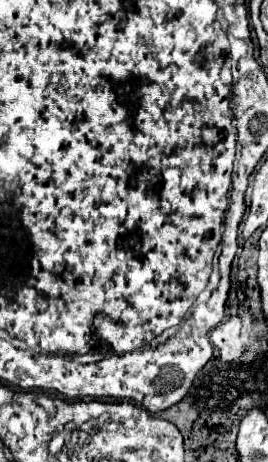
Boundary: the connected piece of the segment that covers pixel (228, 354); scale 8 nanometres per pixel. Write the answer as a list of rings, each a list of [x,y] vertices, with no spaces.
[[[233,316],[231,320],[219,324],[211,332],[211,342],[221,352],[221,360],[231,362],[231,360],[239,358],[241,352],[243,352],[243,346],[241,346],[241,322],[239,322],[239,318]]]

